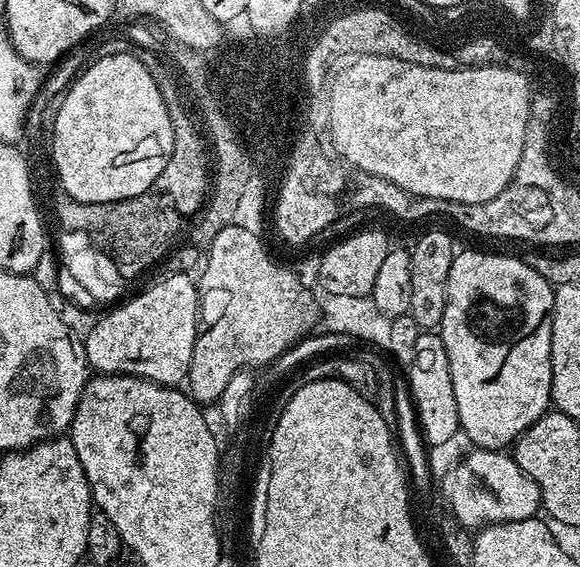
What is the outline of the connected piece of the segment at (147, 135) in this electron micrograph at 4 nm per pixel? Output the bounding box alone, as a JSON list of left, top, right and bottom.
[50,52,174,203]

